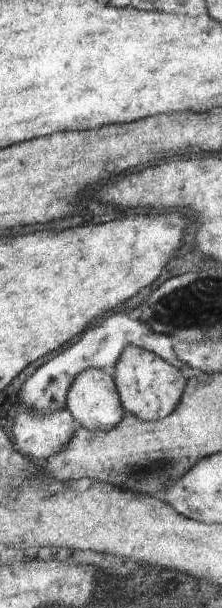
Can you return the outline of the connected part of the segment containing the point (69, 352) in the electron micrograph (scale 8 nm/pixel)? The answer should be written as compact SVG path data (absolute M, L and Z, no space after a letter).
M117 312L111 314L107 318L101 318L97 324L93 324L89 330L81 333L79 340L73 342L71 346L67 346L67 350L63 350L57 354L47 364L43 364L41 368L36 368L35 374L29 376L23 388L19 390L18 406L22 410L31 410L35 416L47 416L53 412L59 412L66 406L66 396L73 384L73 380L83 370L97 369L112 371L121 351L127 346L136 346L143 350L148 350L169 364L179 368L186 379L193 378L198 372L195 368L187 366L177 358L174 348L178 343L177 338L171 338L167 335L159 335L153 332L145 322L137 320L133 312Z

